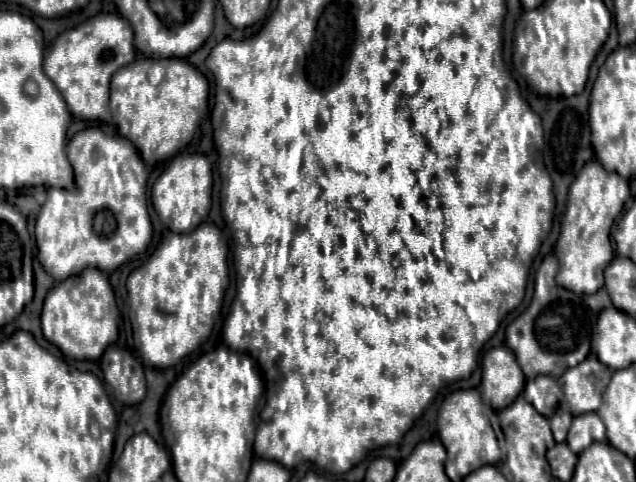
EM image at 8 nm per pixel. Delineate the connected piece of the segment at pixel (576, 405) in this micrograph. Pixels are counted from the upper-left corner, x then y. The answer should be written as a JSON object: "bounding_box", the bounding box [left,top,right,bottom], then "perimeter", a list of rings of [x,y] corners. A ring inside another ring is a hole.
{"bounding_box":[560,354,612,416],"perimeter":[[[590,354],[582,364],[568,368],[560,384],[564,398],[560,406],[572,416],[580,416],[586,412],[596,412],[602,404],[602,394],[610,382],[612,372]]]}

